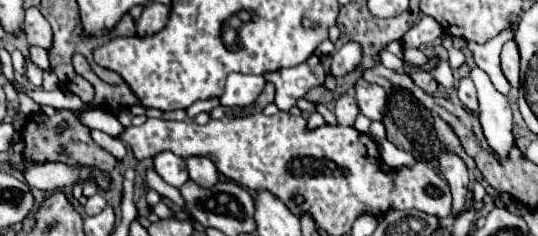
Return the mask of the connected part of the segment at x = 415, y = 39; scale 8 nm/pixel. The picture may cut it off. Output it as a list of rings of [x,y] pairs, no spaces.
[[[421,17],[421,21],[415,27],[411,27],[411,31],[407,31],[407,35],[403,35],[401,45],[403,47],[419,47],[423,43],[435,41],[441,33],[443,33],[443,29],[433,17]]]

